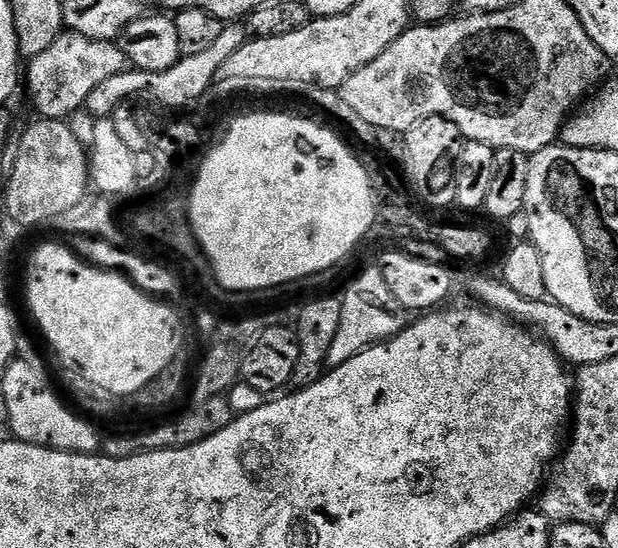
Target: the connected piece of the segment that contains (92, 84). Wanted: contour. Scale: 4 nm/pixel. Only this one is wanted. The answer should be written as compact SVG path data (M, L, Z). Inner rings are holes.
M64 32L56 40L56 44L51 44L40 52L40 56L29 59L27 68L24 70L24 90L30 93L30 102L39 110L42 118L56 118L59 120L69 119L71 114L79 113L85 107L86 101L92 95L92 90L99 87L104 80L110 76L116 76L125 71L128 66L128 59L124 52L118 47L117 41L92 40L88 36L71 34Z

